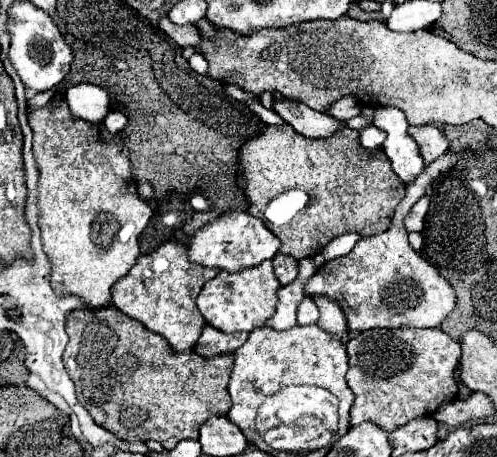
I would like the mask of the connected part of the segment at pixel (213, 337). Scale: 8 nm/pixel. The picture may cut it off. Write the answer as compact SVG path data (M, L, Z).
M205 326L197 344L193 346L193 352L197 352L199 356L215 356L215 354L231 354L235 352L245 340L247 340L247 332L235 332L235 334L225 334L219 332L217 328Z

